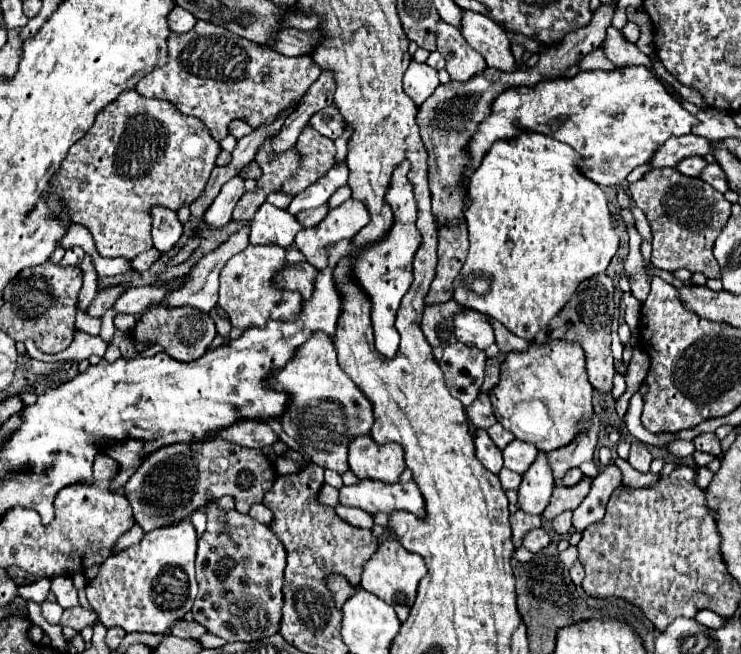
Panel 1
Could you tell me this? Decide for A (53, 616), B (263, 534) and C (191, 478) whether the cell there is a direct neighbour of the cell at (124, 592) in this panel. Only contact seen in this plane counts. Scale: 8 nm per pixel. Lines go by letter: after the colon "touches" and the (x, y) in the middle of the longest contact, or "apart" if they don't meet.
A: apart
B: touches (194, 573)
C: touches (167, 526)

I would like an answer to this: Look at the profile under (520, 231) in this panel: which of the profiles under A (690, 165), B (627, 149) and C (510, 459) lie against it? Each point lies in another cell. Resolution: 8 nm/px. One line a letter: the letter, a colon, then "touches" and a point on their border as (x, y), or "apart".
A: apart
B: touches (547, 136)
C: apart

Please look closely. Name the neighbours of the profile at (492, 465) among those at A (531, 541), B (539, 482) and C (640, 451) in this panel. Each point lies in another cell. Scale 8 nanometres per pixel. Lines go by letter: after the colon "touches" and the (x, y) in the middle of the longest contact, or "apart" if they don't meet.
A: apart
B: apart
C: apart

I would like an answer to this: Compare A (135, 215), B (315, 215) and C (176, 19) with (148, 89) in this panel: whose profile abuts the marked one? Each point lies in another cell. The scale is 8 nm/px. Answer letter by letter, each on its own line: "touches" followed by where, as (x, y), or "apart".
A: touches (180, 112)
B: apart
C: touches (186, 32)

